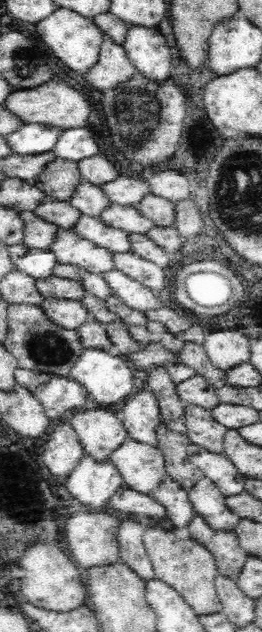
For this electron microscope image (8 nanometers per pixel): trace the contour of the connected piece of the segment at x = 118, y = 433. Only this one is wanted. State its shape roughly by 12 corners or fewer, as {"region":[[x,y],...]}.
{"region":[[105,409],[76,410],[68,422],[85,454],[102,462],[129,439]]}

